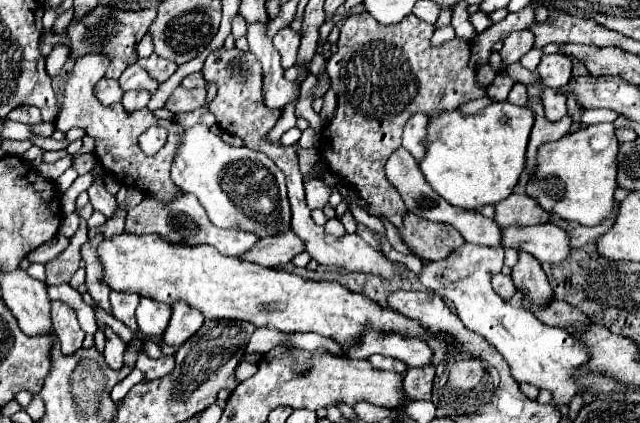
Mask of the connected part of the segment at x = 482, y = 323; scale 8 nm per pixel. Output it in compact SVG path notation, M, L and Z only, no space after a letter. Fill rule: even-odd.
M463 244L439 262L425 262L419 272L419 282L429 290L447 298L457 308L461 322L489 340L491 346L505 358L517 382L527 382L553 392L555 406L569 406L573 396L585 396L579 386L579 368L589 360L589 350L573 334L543 324L529 310L515 310L491 288L491 278L503 268L503 248Z

